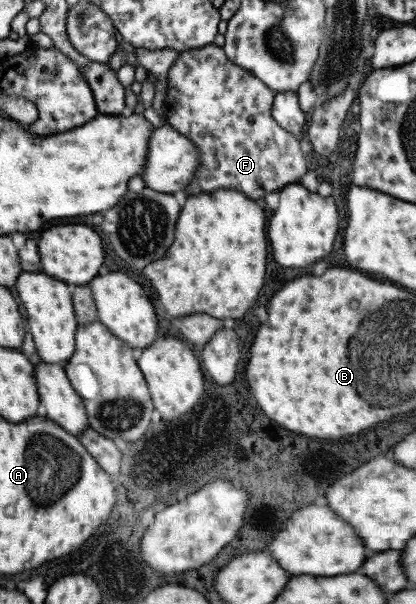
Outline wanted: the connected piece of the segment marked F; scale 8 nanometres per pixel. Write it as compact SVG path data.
M212 42L177 55L166 74L163 103L167 104L167 113L163 119L165 124L187 137L199 149L200 164L196 166L193 178L201 191L231 189L255 201L269 192L277 193L282 186L298 182L299 177L305 174L305 160L298 140L283 130L271 116L274 93L248 70L233 64L225 56L224 50Z

